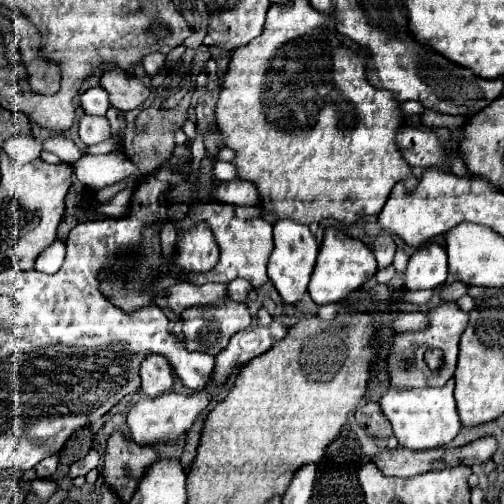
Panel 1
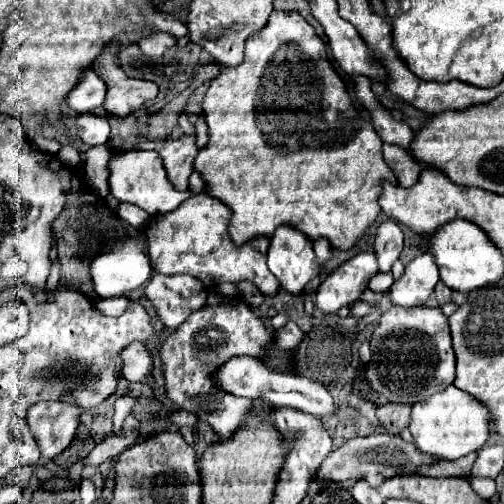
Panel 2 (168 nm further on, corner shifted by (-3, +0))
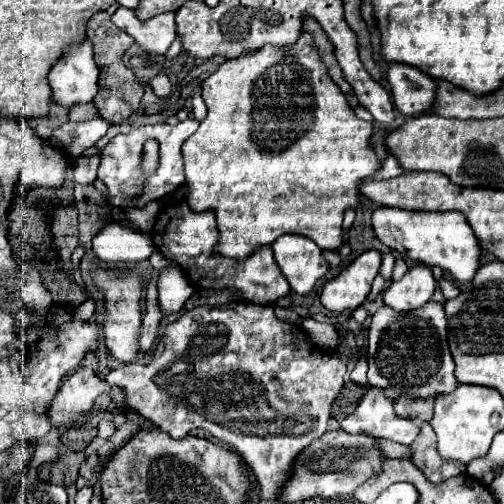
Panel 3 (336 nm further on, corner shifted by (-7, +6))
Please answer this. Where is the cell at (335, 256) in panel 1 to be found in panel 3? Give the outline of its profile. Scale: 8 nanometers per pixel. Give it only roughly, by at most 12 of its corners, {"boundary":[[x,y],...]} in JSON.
{"boundary":[[381,252],[355,258],[321,292],[335,314],[357,310],[379,272]]}

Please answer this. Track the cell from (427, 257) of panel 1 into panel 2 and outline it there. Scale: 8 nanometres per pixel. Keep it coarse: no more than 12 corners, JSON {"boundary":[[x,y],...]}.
{"boundary":[[421,252],[393,282],[391,300],[403,308],[423,306],[439,266]]}

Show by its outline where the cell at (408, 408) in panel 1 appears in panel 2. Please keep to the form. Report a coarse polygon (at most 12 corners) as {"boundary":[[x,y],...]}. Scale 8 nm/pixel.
{"boundary":[[451,384],[411,406],[421,452],[457,460],[485,444],[491,416]]}

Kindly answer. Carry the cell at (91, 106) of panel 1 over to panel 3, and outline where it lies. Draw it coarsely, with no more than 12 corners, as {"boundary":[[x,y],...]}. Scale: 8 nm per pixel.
{"boundary":[[91,42],[71,46],[47,74],[53,102],[87,104],[99,68]]}

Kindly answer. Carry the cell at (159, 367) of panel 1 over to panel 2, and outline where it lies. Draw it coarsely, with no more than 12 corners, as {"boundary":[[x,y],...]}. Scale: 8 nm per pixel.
{"boundary":[[145,344],[123,350],[123,378],[145,382],[153,370]]}

